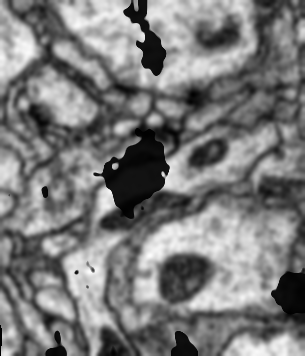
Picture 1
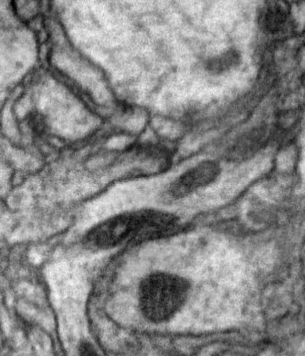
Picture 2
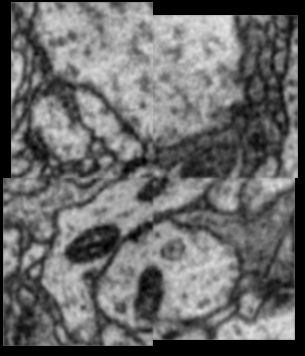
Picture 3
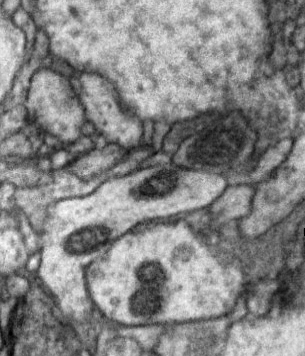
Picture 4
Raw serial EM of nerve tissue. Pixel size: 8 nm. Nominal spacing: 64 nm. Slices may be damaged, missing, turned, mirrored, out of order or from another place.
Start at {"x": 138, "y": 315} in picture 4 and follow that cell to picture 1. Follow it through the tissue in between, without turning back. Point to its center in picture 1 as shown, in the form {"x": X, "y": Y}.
{"x": 233, "y": 257}

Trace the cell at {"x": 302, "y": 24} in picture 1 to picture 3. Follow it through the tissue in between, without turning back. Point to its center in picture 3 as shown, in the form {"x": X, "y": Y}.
{"x": 280, "y": 58}

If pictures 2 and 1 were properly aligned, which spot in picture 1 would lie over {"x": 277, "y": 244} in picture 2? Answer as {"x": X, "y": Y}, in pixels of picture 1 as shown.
{"x": 291, "y": 217}

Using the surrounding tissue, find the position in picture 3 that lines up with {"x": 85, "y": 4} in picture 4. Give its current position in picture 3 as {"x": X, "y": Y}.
{"x": 83, "y": 24}

